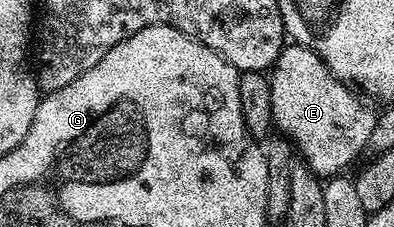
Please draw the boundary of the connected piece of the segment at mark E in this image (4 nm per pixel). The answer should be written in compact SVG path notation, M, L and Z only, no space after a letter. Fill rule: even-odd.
M294 41L288 42L279 50L277 61L275 62L274 67L270 68L269 78L271 80L271 92L273 93L273 124L277 128L278 134L291 140L296 152L301 156L302 162L307 164L307 167L313 174L320 177L334 177L340 173L346 172L348 170L346 167L358 157L363 149L365 151L368 148L368 145L371 142L371 134L375 128L376 116L373 114L373 111L371 115L370 109L362 103L364 100L360 98L348 84L339 80L339 78L324 65L321 61L321 57L317 57L317 53L313 53L308 47L303 47Z

